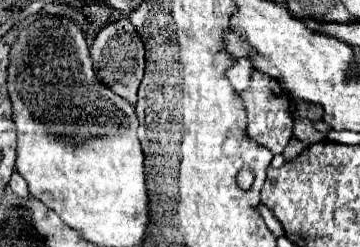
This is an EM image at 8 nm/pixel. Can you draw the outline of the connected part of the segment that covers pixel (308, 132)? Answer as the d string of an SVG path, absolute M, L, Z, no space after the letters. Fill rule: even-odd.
M296 120L296 124L294 124L294 138L302 140L304 144L314 144L314 142L324 140L326 134L314 130L310 120Z

